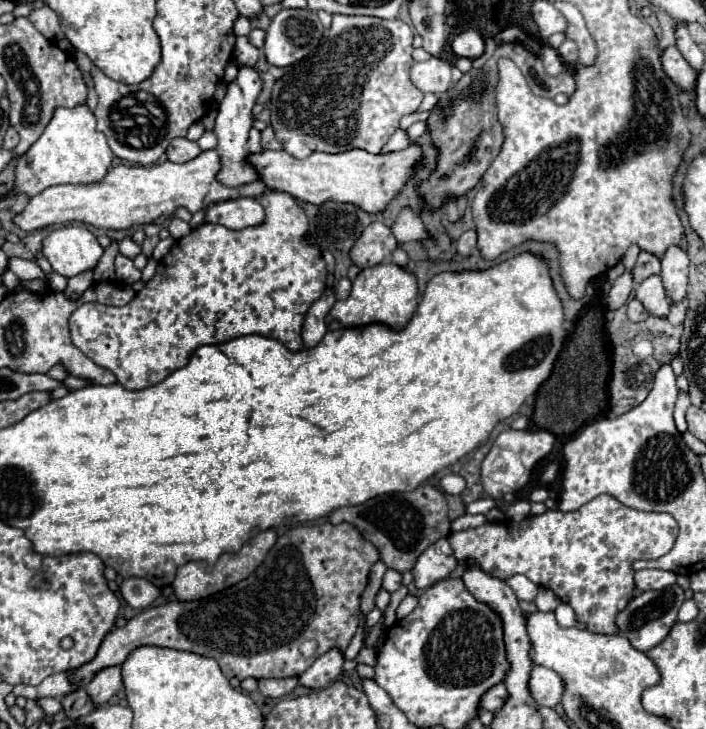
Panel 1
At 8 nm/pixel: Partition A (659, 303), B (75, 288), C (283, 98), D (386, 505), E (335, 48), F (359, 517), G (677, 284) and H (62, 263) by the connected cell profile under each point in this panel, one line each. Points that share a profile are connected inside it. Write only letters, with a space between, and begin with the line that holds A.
A
B
C E
D F
G
H

